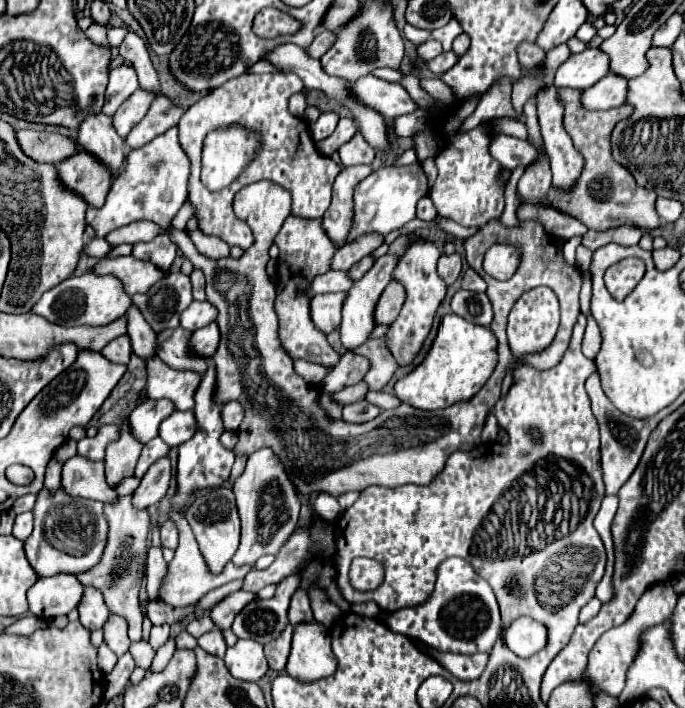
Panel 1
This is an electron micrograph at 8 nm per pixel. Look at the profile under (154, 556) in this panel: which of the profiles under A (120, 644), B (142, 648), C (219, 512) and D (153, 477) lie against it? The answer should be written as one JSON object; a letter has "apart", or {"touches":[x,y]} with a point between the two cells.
{"A":"apart","B":"apart","C":"apart","D":"apart"}

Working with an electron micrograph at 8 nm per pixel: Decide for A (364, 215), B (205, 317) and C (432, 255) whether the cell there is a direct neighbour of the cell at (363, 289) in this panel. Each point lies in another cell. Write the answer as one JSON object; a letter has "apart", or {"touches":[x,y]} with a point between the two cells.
{"A":"apart","B":"apart","C":{"touches":[394,267]}}

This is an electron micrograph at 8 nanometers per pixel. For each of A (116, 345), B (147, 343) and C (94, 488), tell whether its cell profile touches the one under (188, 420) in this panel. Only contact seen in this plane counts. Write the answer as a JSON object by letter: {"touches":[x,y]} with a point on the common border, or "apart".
{"A":"apart","B":"apart","C":"apart"}

